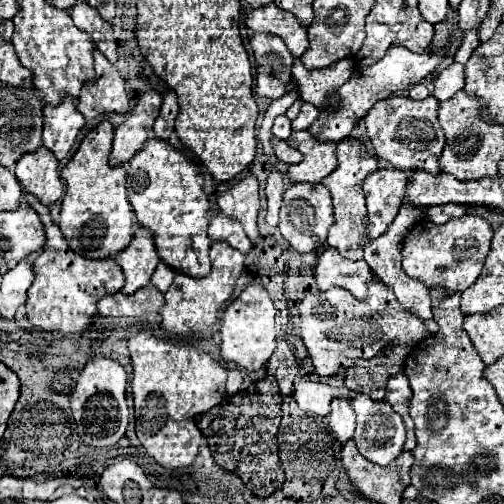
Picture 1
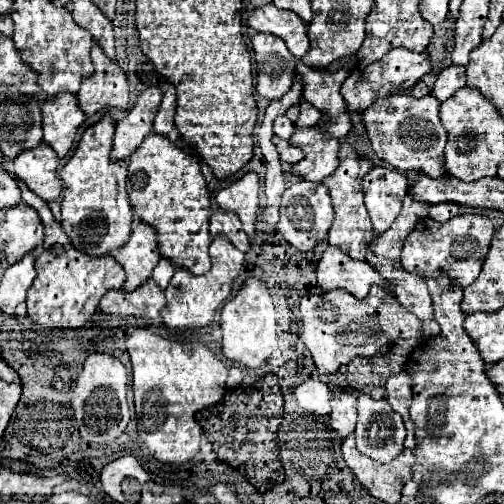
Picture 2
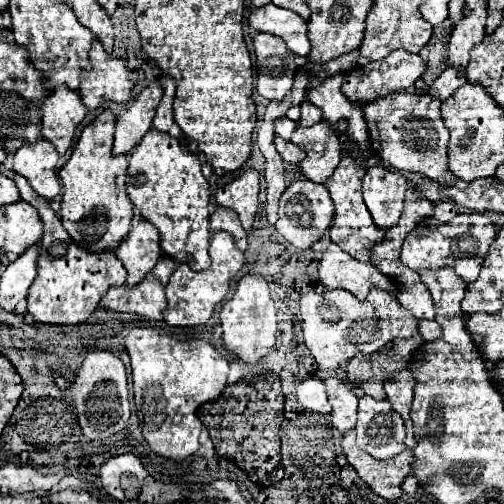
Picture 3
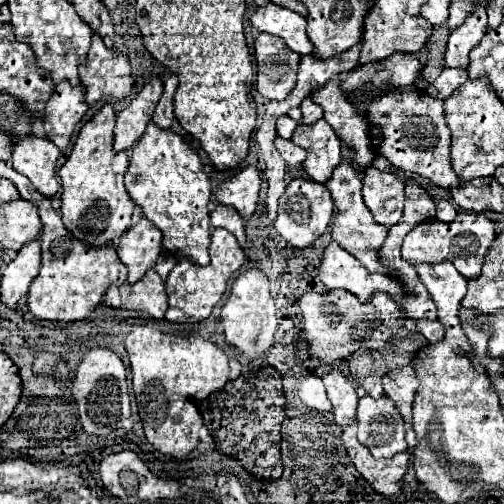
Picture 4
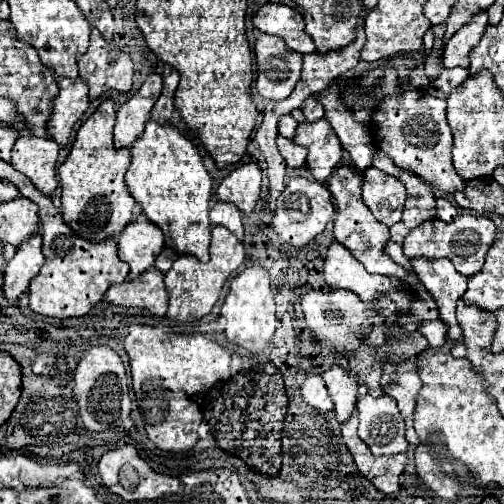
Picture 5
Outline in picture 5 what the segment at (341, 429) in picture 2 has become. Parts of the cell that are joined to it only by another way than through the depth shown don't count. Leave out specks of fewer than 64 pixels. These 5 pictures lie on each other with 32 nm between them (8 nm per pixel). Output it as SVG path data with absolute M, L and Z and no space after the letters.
M330 366L322 374L324 384L328 388L328 394L334 402L334 412L336 420L340 424L346 424L356 408L356 398L358 398L358 382L354 376L348 376L346 370L340 366Z

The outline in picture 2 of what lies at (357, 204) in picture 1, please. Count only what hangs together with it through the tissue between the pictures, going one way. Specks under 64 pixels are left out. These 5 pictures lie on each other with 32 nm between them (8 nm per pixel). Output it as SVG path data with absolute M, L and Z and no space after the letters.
M340 142L338 160L340 160L340 166L334 170L334 174L330 174L328 178L322 180L322 184L330 190L332 204L334 204L334 222L328 232L328 244L340 248L352 260L364 260L366 248L374 240L374 234L372 234L372 224L370 224L370 218L368 218L368 212L364 206L362 178L374 168L374 162L360 156L356 152L356 148L348 142Z

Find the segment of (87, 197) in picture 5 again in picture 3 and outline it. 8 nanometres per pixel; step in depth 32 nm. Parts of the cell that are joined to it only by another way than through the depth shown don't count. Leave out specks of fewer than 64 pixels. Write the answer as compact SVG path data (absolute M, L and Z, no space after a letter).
M104 110L92 124L88 124L70 156L70 160L64 164L64 168L58 172L64 194L62 194L62 226L72 236L80 248L88 252L104 252L104 250L116 250L120 242L126 238L126 234L132 228L132 216L134 206L126 194L126 168L128 168L128 156L112 156L112 142L114 142L114 114L110 110Z

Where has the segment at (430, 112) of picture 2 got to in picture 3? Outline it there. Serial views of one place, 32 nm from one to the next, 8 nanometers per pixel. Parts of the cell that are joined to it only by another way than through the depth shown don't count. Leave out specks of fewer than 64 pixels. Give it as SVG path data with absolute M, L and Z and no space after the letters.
M392 92L364 108L368 138L372 150L398 172L418 172L430 180L452 184L456 178L448 170L448 130L440 116L440 100L430 94L416 96L412 92Z

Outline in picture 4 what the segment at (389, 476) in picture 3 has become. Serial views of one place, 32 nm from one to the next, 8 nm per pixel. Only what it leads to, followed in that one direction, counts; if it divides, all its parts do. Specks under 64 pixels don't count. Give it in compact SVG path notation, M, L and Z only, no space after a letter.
M356 424L348 426L342 434L342 444L346 448L346 454L350 456L352 464L360 472L360 476L382 496L392 498L400 494L400 482L408 470L410 452L396 454L390 460L376 460L368 448L360 446L356 440Z

